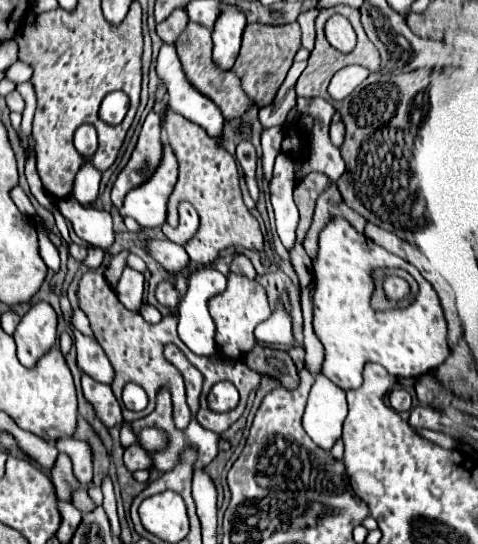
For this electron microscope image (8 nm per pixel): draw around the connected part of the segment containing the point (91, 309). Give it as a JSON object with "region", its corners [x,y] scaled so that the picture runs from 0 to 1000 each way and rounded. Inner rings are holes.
{"region":[[[182,496],[174,507],[169,507],[169,518],[165,518],[165,529],[161,529],[161,548],[165,548],[165,566],[182,577],[186,592],[190,592],[190,607],[195,607],[195,618],[203,621],[203,629],[211,632],[211,640],[220,643],[224,658],[232,662],[236,676],[241,676],[241,699],[232,706],[236,713],[236,724],[245,728],[249,743],[253,743],[255,763],[262,772],[287,772],[289,768],[305,767],[305,759],[320,757],[326,748],[326,732],[333,713],[354,713],[358,721],[358,735],[362,735],[362,776],[374,790],[387,790],[400,776],[400,757],[395,757],[395,746],[387,739],[387,706],[383,699],[374,699],[374,680],[354,669],[341,654],[341,640],[349,632],[366,632],[374,636],[374,643],[391,654],[391,662],[425,688],[429,695],[429,710],[425,710],[425,721],[421,721],[421,750],[412,757],[412,776],[441,790],[441,794],[471,794],[483,779],[496,776],[496,768],[508,761],[513,754],[513,743],[517,743],[517,732],[521,732],[521,721],[529,713],[542,710],[542,699],[546,691],[521,676],[508,662],[492,662],[492,658],[475,658],[475,654],[462,654],[462,651],[450,651],[446,658],[421,658],[421,654],[408,654],[404,647],[395,647],[395,640],[387,640],[387,632],[374,625],[370,618],[370,592],[374,592],[374,581],[370,577],[349,577],[333,596],[312,596],[299,588],[299,581],[291,574],[274,574],[266,570],[241,533],[232,529],[232,522],[220,515],[220,507],[211,500],[195,500],[195,496]],[[483,665],[496,665],[496,717],[504,721],[504,735],[500,735],[500,746],[483,757],[467,757],[467,761],[450,761],[437,746],[433,746],[433,728],[441,721],[441,713],[462,702],[462,699],[475,699],[471,695],[471,680],[483,676]],[[266,702],[282,702],[291,706],[295,713],[303,713],[312,733],[310,746],[303,754],[293,757],[278,757],[257,750],[257,739],[253,739],[253,717]]]}

